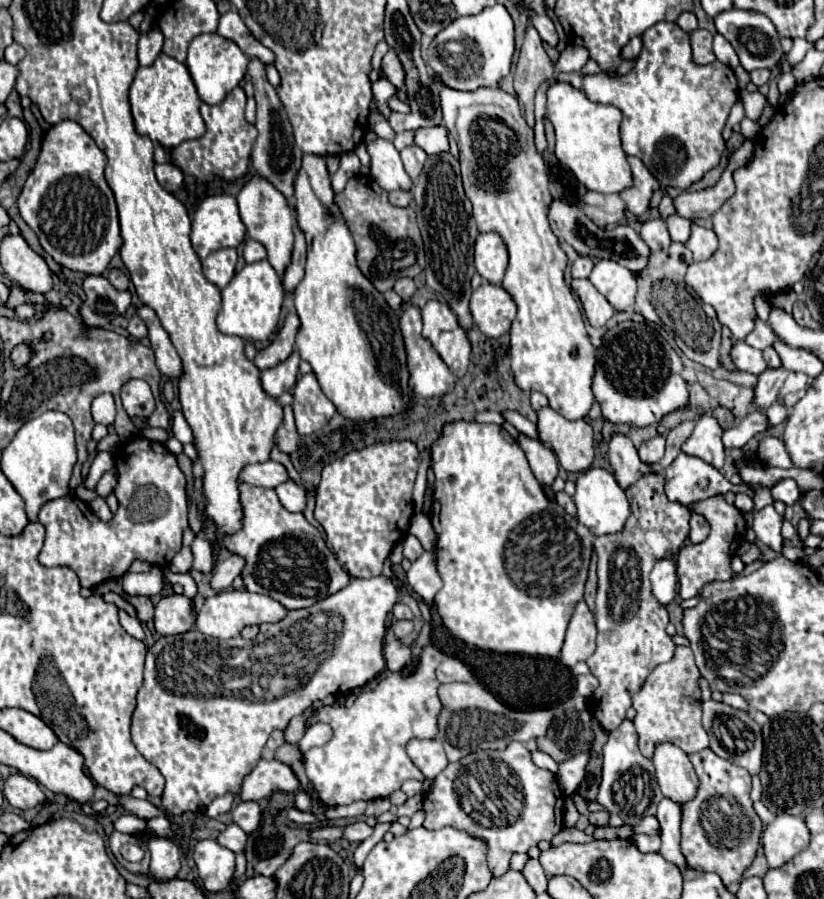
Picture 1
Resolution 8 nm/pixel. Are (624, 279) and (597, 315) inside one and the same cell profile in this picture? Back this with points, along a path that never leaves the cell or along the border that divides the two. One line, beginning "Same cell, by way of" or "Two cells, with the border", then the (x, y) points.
Two cells, with the border (588, 279), (615, 310)

